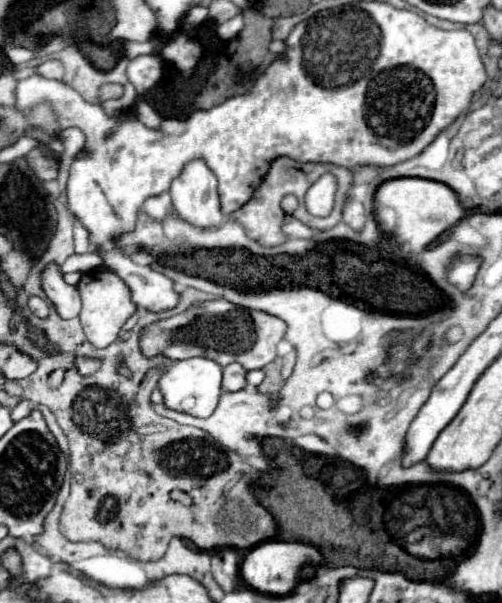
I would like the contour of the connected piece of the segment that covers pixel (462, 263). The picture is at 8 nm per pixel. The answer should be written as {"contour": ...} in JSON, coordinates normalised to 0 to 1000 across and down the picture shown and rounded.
{"contour":[[[916,425],[908,428],[904,441],[896,444],[892,451],[892,464],[912,474],[916,481],[932,481],[948,461],[948,451],[952,451],[952,441],[956,441],[956,428],[944,428],[944,425]]]}

